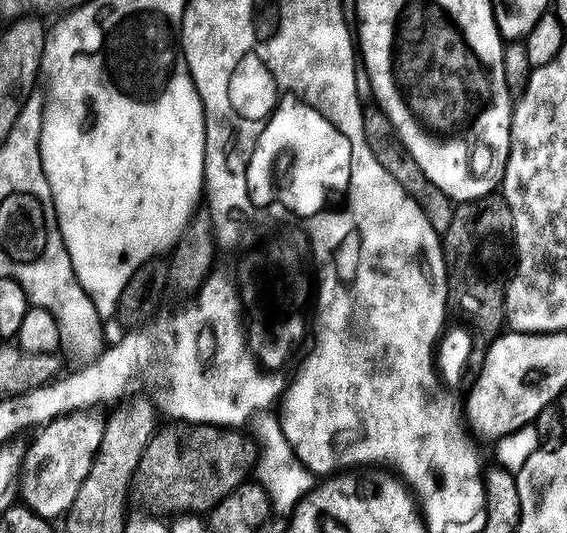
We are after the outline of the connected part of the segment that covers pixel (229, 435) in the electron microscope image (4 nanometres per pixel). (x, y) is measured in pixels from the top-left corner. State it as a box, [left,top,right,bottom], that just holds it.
[139,422,250,513]

